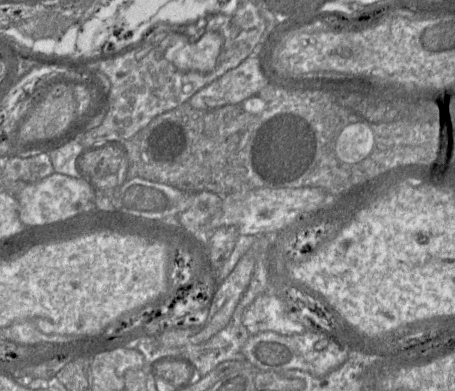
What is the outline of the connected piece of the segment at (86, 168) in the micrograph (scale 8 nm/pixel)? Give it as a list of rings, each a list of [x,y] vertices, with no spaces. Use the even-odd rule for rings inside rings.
[[[123,143],[97,146],[78,157],[78,171],[89,176],[98,190],[114,189],[119,187],[116,173],[125,156]]]

